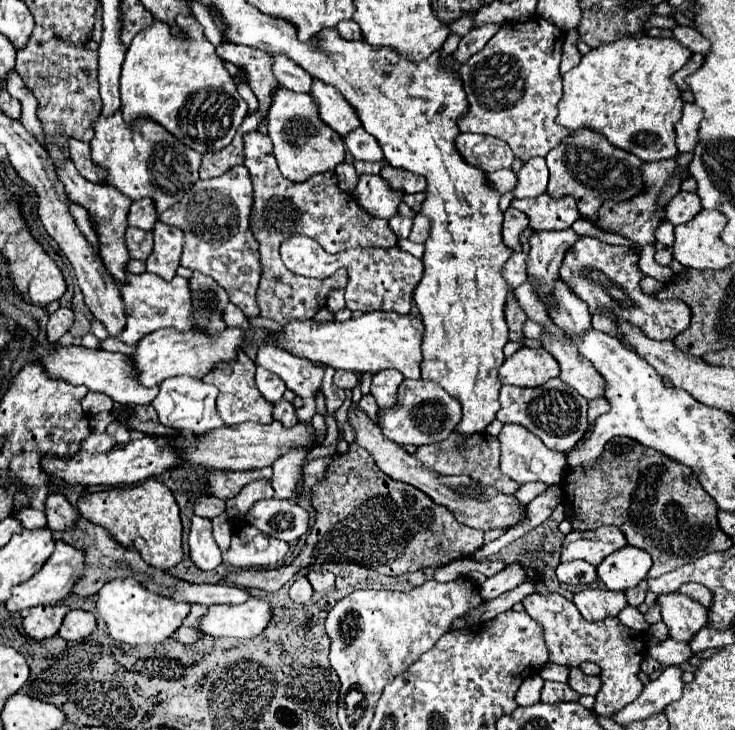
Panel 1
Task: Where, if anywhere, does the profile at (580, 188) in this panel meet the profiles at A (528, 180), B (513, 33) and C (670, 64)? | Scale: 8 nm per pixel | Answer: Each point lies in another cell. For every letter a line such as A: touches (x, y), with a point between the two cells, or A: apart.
A: touches (548, 174)
B: touches (558, 144)
C: touches (610, 142)

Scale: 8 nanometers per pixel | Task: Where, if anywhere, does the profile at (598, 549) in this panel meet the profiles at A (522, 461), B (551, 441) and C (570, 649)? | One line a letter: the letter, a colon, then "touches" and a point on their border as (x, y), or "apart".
A: apart
B: apart
C: apart

